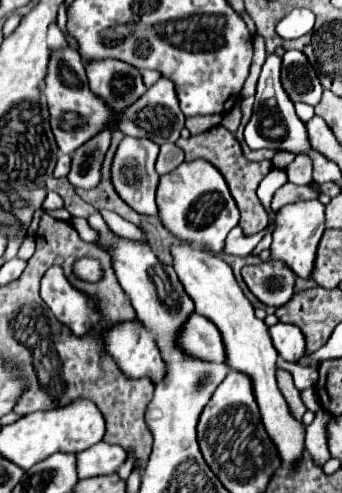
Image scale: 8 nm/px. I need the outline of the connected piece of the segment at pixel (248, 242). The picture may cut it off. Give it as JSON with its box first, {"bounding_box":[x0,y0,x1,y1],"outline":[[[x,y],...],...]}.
{"bounding_box":[223,227,265,257],"outline":[[[233,227],[233,229],[229,231],[229,235],[227,235],[227,239],[225,239],[225,247],[223,247],[223,251],[225,251],[225,253],[229,253],[229,255],[247,257],[247,255],[251,255],[251,253],[253,253],[255,245],[261,241],[261,237],[263,237],[263,235],[265,235],[265,231],[261,231],[261,233],[257,233],[257,235],[247,237],[247,235],[243,235],[243,233],[241,233],[241,229],[239,229],[239,227]]]}

